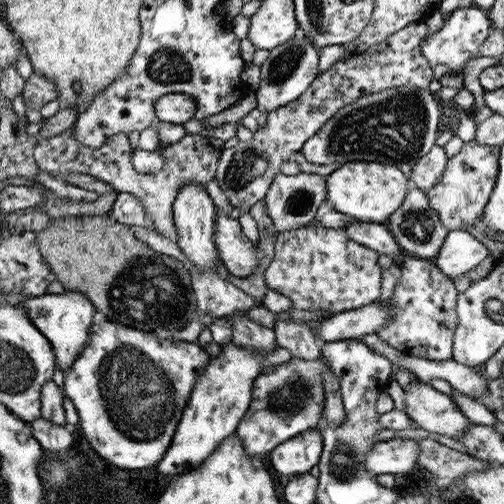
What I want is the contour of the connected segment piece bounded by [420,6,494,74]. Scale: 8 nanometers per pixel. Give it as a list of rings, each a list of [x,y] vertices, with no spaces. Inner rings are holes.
[[[476,6],[458,8],[446,17],[444,26],[437,34],[424,38],[420,44],[420,51],[428,59],[430,67],[448,65],[450,73],[462,74],[466,62],[480,56],[480,47],[492,29],[493,24],[485,9]]]

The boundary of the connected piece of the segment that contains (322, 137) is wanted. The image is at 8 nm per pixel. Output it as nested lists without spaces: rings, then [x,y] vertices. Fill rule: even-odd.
[[[414,86],[390,88],[381,94],[372,94],[342,107],[328,122],[325,122],[319,132],[302,144],[300,152],[312,164],[379,162],[397,166],[410,180],[414,164],[436,144],[438,122],[440,122],[440,102],[429,89]]]

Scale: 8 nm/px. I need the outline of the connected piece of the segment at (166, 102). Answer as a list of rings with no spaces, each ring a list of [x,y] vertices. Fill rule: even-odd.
[[[171,93],[158,98],[156,115],[160,121],[183,125],[195,116],[197,103],[188,94]]]

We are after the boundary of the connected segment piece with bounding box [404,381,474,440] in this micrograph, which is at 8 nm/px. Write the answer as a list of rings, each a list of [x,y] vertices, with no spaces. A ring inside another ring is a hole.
[[[422,381],[406,389],[404,402],[409,417],[430,433],[457,440],[464,430],[474,424],[468,420],[451,396]]]

